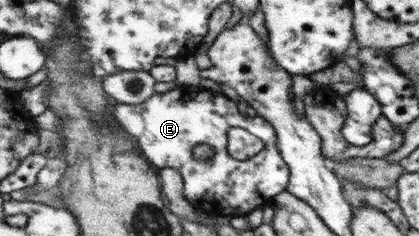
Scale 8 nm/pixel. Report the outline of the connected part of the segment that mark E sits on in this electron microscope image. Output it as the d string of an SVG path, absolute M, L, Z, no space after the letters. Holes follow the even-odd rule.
M179 85L166 93L153 93L141 104L113 105L111 117L115 117L115 123L127 135L133 137L141 155L155 169L170 168L176 170L182 179L182 196L195 210L205 212L213 218L224 220L231 215L233 217L246 215L253 209L262 209L263 206L269 205L273 197L283 192L288 184L289 169L276 149L276 135L271 124L257 114L253 117L239 114L236 103L221 93L213 95L197 86ZM230 127L240 127L247 130L247 133L258 137L263 142L263 147L253 157L249 157L245 161L237 161L233 157L229 157L226 152L226 133ZM195 143L209 145L213 150L213 156L207 160L194 160L191 156L191 148Z

